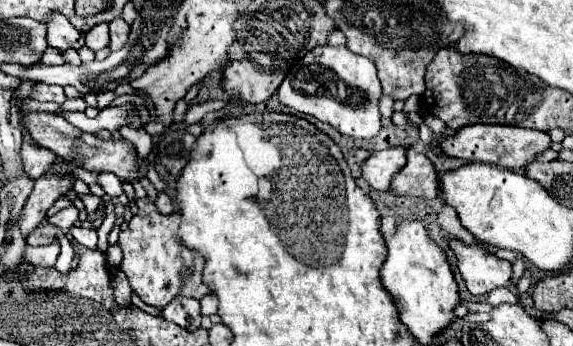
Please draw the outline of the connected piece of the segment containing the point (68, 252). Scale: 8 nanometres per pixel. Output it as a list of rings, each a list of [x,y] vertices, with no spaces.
[[[57,227],[56,230],[57,233],[59,233],[57,235],[57,240],[59,241],[61,250],[54,268],[58,269],[59,271],[70,271],[70,265],[73,257],[75,256],[73,247],[68,238],[62,234],[63,232],[61,229]]]

